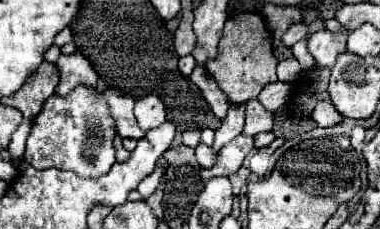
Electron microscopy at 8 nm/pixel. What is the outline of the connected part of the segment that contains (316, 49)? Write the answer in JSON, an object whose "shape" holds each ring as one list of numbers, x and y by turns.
{"shape":[[327,29,313,33,307,39,307,47,309,47,309,53,315,57,317,65,333,67,337,55,341,51,345,51,347,35,349,35,349,31,345,31,345,29,341,29,341,35,335,35,335,33,327,31]]}

